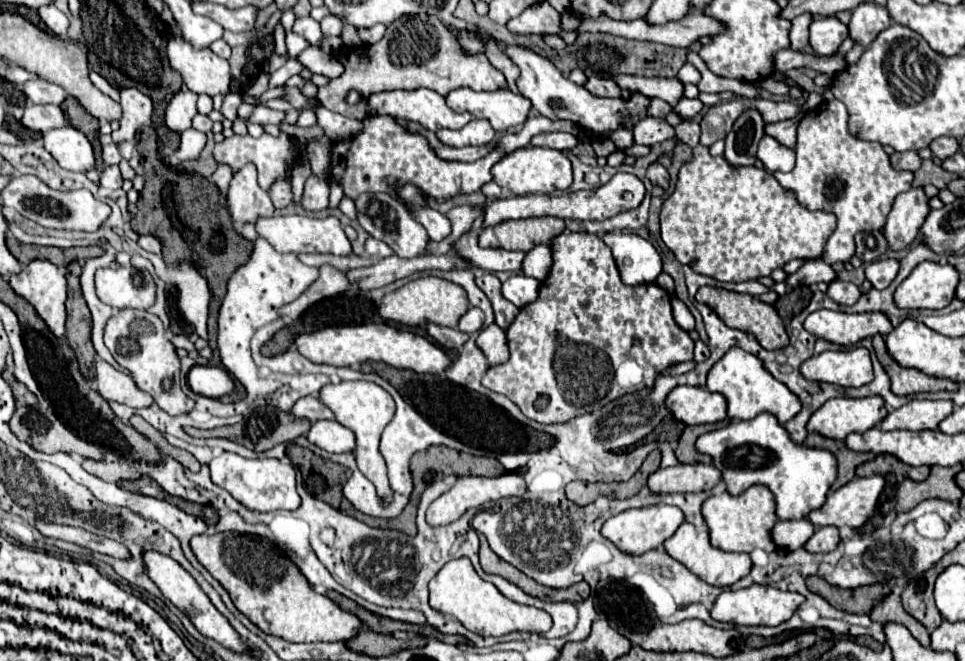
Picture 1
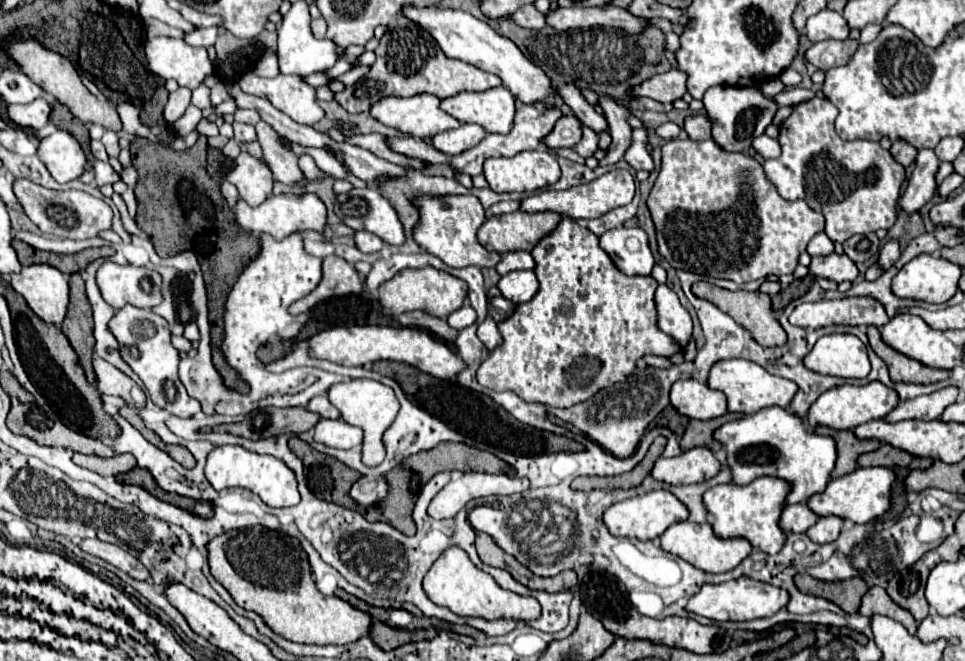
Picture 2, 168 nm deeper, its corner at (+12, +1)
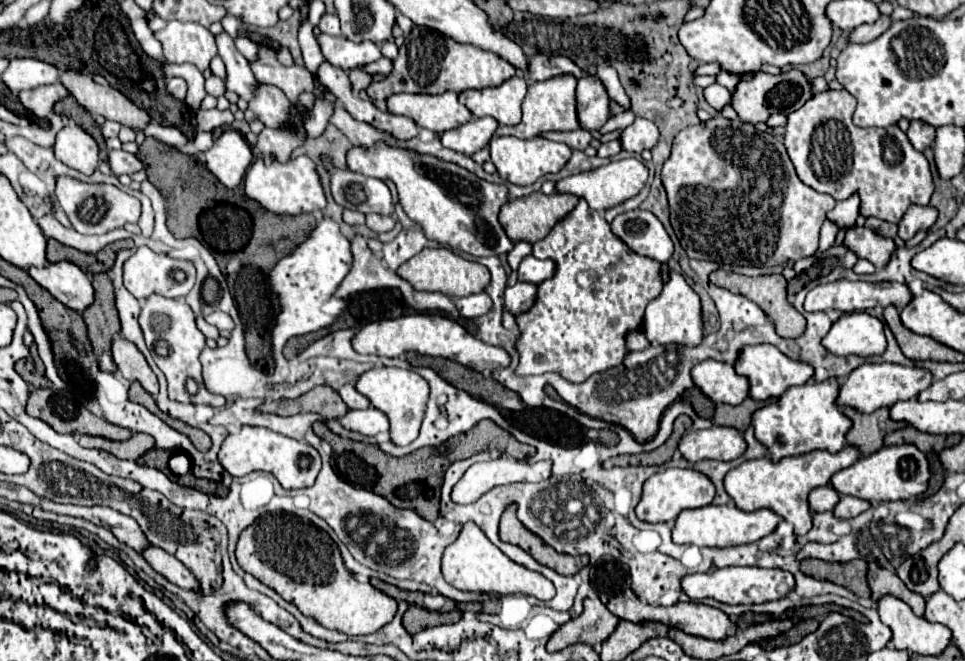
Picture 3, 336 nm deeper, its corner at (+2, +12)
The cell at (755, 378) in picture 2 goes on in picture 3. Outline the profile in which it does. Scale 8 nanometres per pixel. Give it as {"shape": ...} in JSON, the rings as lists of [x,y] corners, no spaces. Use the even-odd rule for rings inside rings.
{"shape":[[[758,344],[758,346],[746,346],[736,362],[736,372],[746,376],[750,380],[750,398],[754,400],[768,400],[768,398],[778,398],[786,388],[806,384],[814,368],[808,362],[802,360],[792,360],[786,354],[782,354],[774,344]]]}

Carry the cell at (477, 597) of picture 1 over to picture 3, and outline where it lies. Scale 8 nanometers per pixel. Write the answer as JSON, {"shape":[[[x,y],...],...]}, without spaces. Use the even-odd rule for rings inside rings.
{"shape":[[[466,522],[462,526],[460,536],[446,548],[442,556],[442,574],[446,582],[460,590],[470,592],[494,592],[494,594],[528,594],[536,596],[538,600],[552,600],[556,594],[554,584],[534,570],[528,570],[522,564],[510,560],[500,548],[496,548],[486,534],[474,522]]]}

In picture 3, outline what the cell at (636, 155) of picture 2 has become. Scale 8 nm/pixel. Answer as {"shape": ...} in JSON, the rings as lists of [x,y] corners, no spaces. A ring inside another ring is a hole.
{"shape":[[[636,118],[634,124],[624,128],[620,134],[622,148],[626,152],[634,152],[634,154],[654,148],[656,142],[658,142],[658,128],[654,124],[650,124],[650,120],[642,120],[642,118]]]}

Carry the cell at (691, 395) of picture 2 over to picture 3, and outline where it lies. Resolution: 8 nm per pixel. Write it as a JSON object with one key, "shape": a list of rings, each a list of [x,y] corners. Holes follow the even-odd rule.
{"shape":[[[704,360],[694,366],[694,384],[716,404],[740,404],[748,398],[750,382],[736,374],[734,366],[718,360]]]}

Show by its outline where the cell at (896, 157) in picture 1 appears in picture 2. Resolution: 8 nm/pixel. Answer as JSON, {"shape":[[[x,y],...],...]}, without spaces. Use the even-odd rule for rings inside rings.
{"shape":[[[900,141],[900,143],[892,143],[890,153],[892,153],[892,157],[894,157],[902,167],[908,167],[908,165],[916,159],[916,153],[918,153],[918,151],[916,151],[912,145]]]}

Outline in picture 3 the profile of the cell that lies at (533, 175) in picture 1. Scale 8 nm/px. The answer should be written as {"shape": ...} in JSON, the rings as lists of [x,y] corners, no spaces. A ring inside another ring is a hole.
{"shape":[[[494,136],[490,140],[490,156],[504,182],[510,182],[516,186],[528,186],[528,184],[534,184],[544,174],[558,172],[570,160],[572,150],[566,144],[552,142],[542,136],[532,140],[520,140],[514,136]]]}

